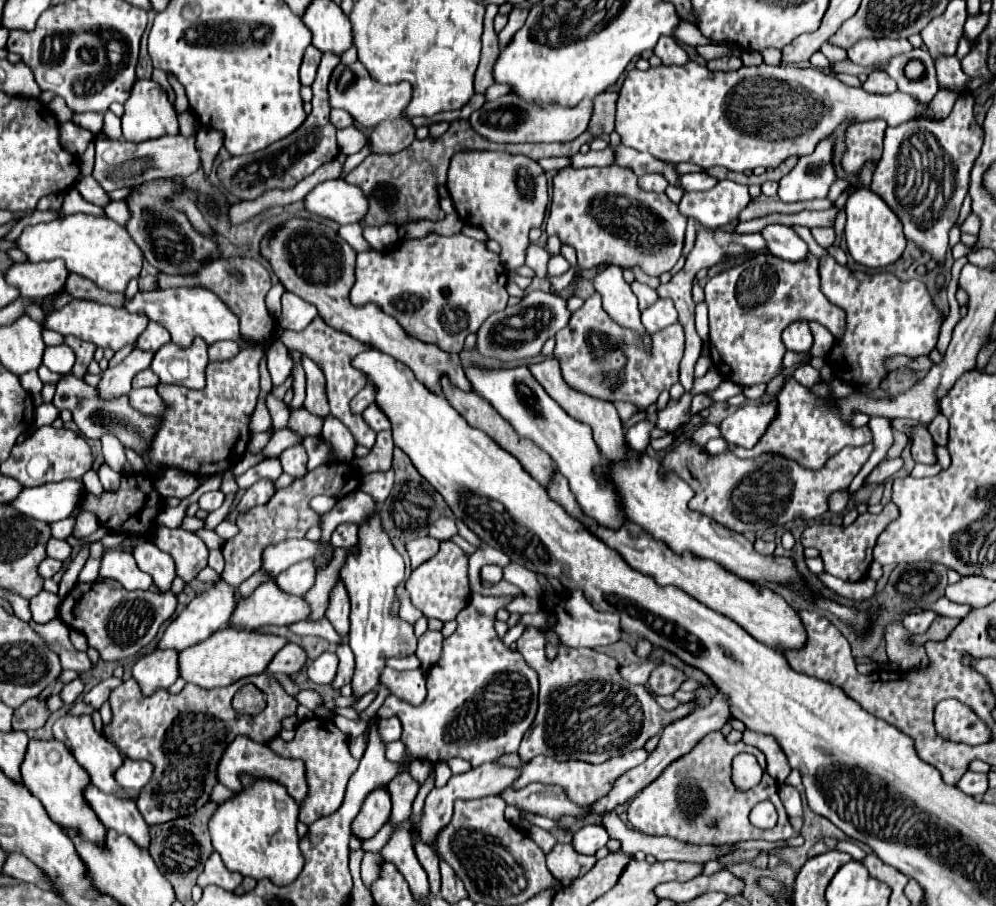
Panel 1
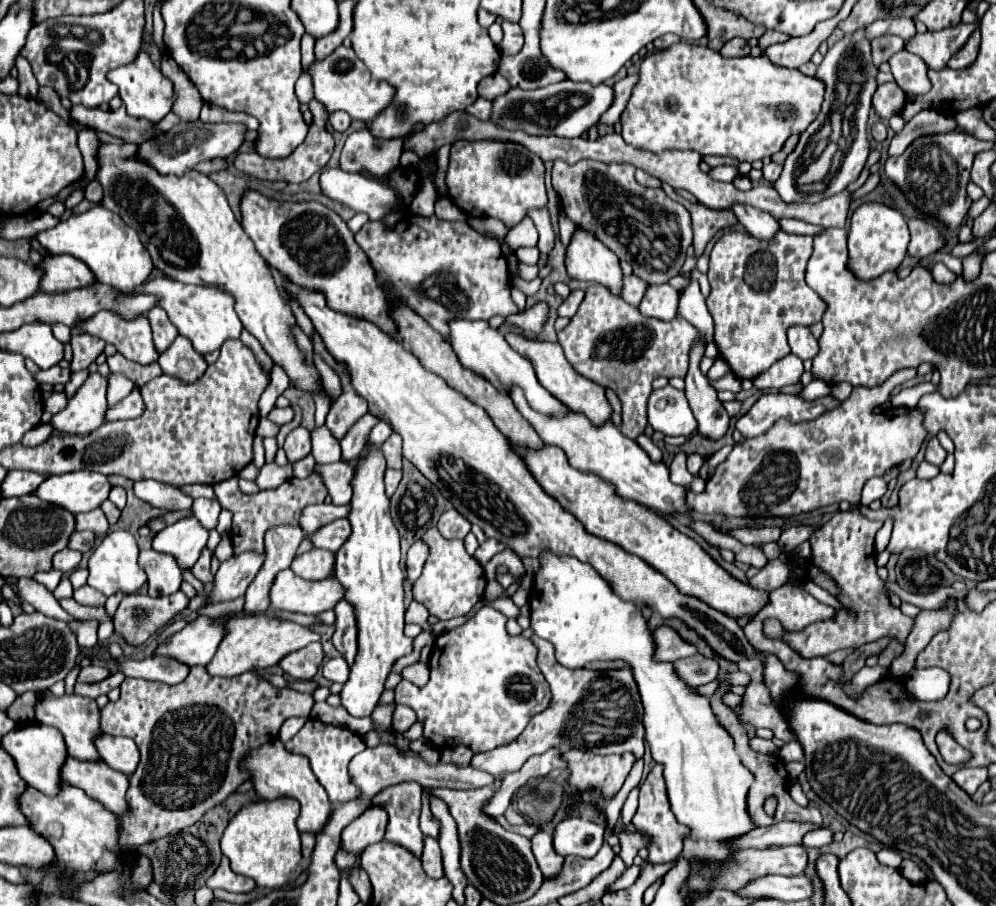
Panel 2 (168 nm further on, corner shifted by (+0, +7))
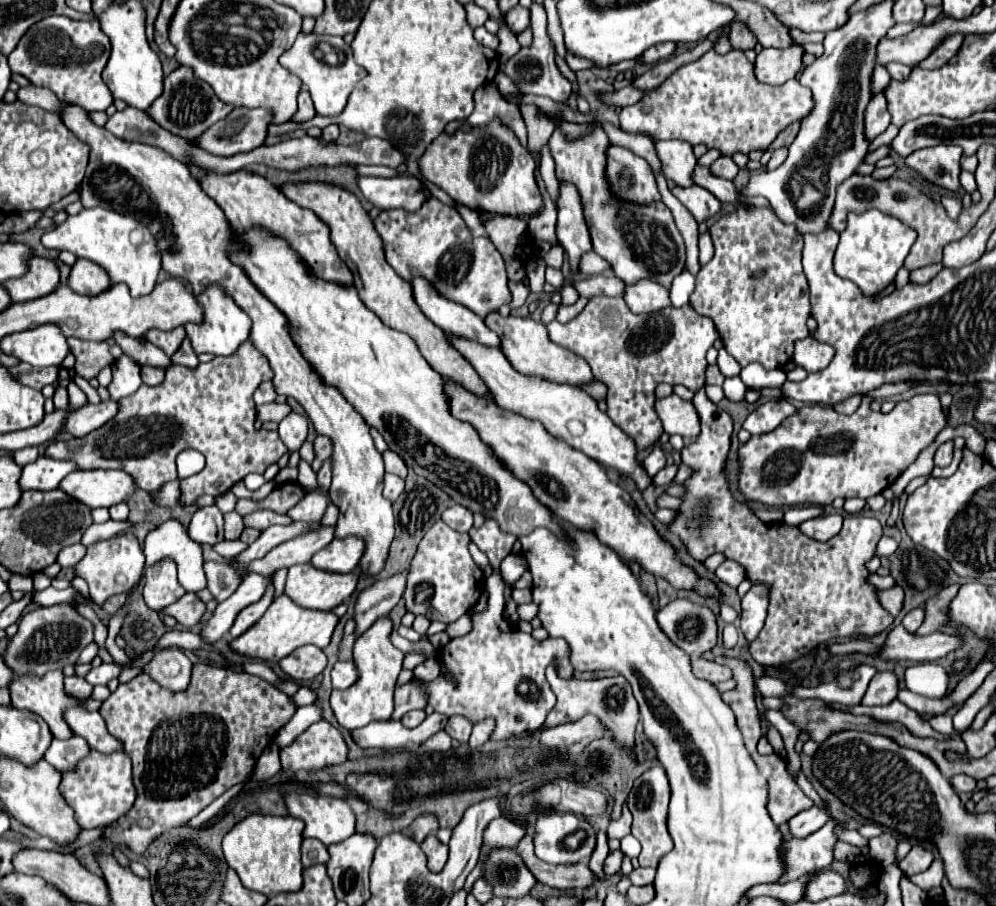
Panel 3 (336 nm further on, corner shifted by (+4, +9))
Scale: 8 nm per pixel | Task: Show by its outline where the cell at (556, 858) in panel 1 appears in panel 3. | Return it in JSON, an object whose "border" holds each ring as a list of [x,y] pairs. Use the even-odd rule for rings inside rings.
{"border":[[[617,850],[617,852],[611,852],[609,856],[607,856],[607,860],[605,860],[605,874],[609,874],[609,876],[613,876],[613,874],[617,874],[617,872],[621,872],[621,864],[623,864],[623,858],[625,858],[625,854],[621,852],[621,850]]]}

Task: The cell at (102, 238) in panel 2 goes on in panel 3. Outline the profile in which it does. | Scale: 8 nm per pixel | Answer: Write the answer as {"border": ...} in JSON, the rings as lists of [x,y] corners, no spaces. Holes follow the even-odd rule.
{"border":[[[85,208],[77,216],[67,218],[63,224],[43,234],[43,246],[69,250],[77,258],[93,260],[111,274],[113,282],[125,282],[133,298],[151,294],[161,272],[161,252],[151,230],[133,216],[105,208]]]}

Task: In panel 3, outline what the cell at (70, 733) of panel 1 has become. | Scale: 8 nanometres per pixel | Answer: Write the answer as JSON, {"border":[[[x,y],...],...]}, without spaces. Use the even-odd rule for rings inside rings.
{"border":[[[51,670],[51,672],[45,674],[45,676],[35,676],[35,674],[13,676],[11,682],[9,682],[11,704],[13,704],[15,708],[25,708],[25,710],[29,710],[29,712],[41,716],[41,718],[47,722],[51,734],[53,734],[55,738],[61,738],[61,740],[73,736],[73,732],[67,728],[67,724],[65,724],[65,720],[63,720],[63,710],[67,710],[69,706],[77,706],[77,704],[81,704],[81,702],[85,702],[85,704],[89,706],[89,710],[95,710],[95,708],[99,708],[97,704],[101,704],[101,702],[97,702],[97,700],[93,700],[93,698],[87,698],[87,700],[69,698],[69,696],[63,692],[63,678],[65,678],[65,676],[63,676],[63,670]]]}

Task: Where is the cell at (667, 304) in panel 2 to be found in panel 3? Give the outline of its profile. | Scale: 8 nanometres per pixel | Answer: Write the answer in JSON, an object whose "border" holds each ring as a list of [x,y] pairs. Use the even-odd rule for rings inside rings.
{"border":[[[649,278],[627,284],[625,292],[623,292],[623,300],[627,302],[627,306],[633,314],[657,312],[671,304],[669,290],[665,290],[665,286],[657,284],[655,280],[649,280]]]}

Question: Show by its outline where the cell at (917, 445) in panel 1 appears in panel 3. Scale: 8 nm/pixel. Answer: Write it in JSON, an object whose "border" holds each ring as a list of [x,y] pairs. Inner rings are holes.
{"border":[[[945,442],[935,452],[935,466],[945,468],[951,464],[951,460],[953,460],[953,442]]]}

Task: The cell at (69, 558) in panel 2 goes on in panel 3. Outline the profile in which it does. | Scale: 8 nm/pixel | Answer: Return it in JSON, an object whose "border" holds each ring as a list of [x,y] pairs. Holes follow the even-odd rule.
{"border":[[[71,544],[71,546],[67,546],[59,552],[57,562],[61,564],[61,568],[73,568],[85,556],[85,550],[87,548],[81,546],[81,544]]]}

